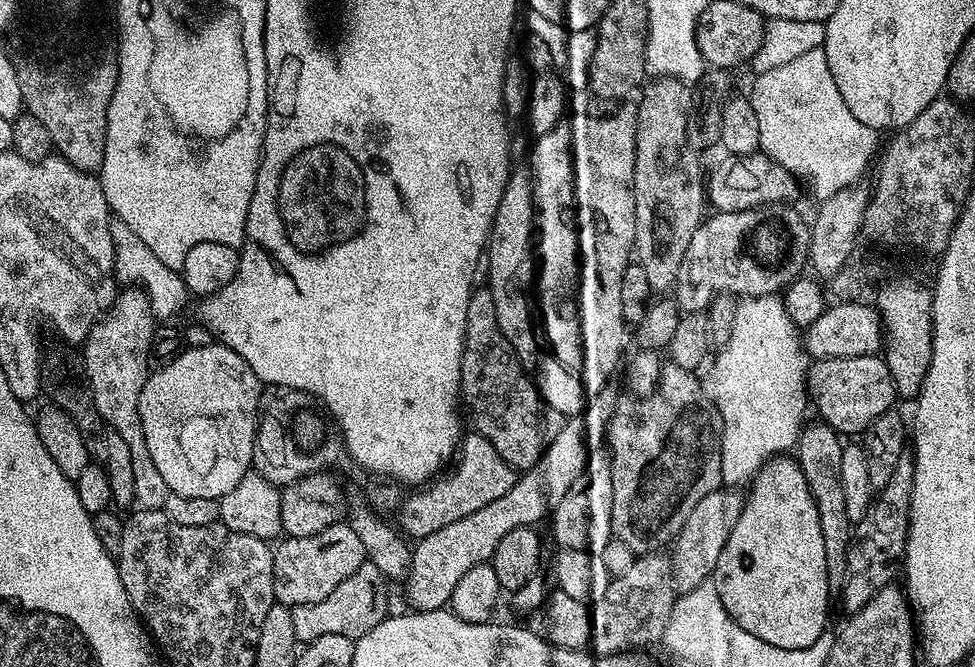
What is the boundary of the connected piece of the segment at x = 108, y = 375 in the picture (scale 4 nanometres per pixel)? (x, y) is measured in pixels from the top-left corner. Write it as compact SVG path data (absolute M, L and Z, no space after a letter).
M128 286L117 295L112 307L96 321L82 345L82 375L94 394L94 406L98 406L98 414L104 419L105 425L119 434L126 446L130 446L137 509L163 509L169 493L162 474L158 474L154 466L154 458L150 458L139 414L142 386L146 386L150 375L148 355L152 356L154 352L152 339L155 338L157 327L158 321L150 310L150 302L143 288Z

